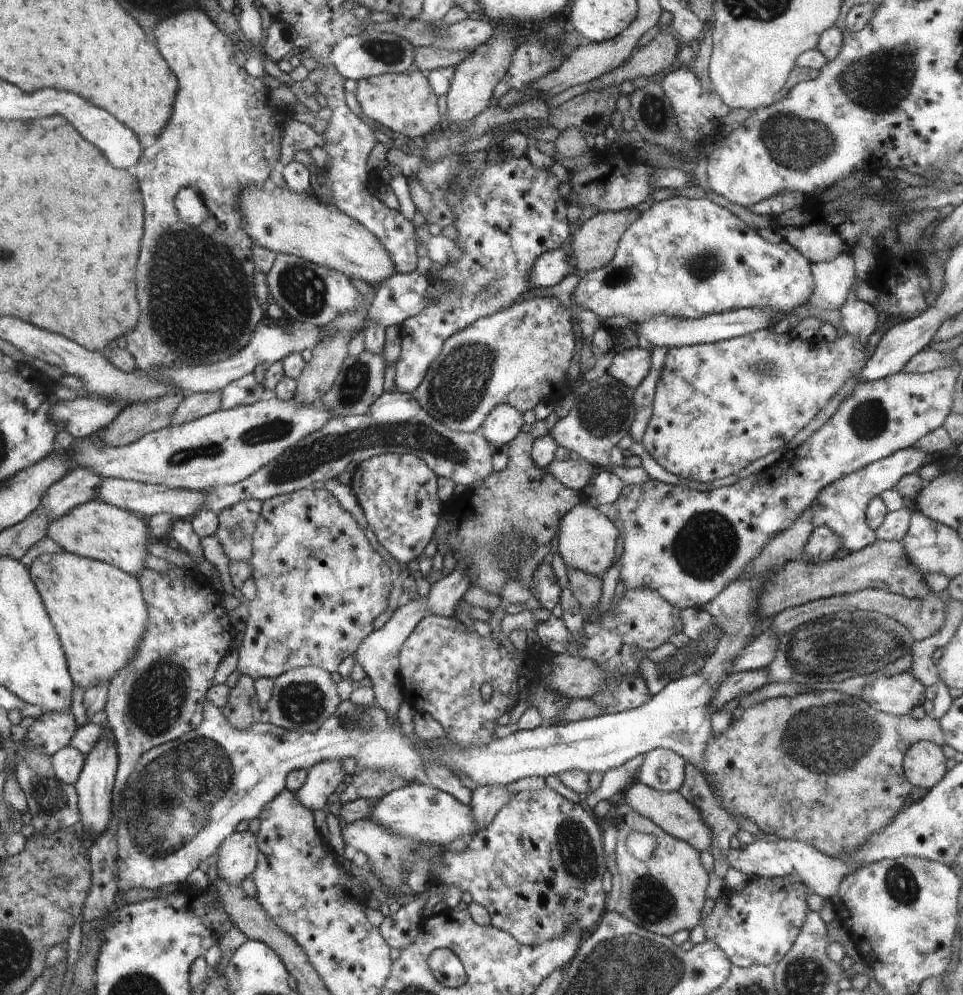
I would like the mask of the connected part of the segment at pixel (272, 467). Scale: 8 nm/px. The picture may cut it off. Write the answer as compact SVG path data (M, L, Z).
M396 390L383 392L375 405L362 416L332 417L320 430L304 436L292 448L286 448L278 458L266 462L254 474L237 484L219 485L208 489L204 510L218 515L240 502L257 499L262 502L299 489L321 486L346 471L351 462L362 462L384 453L414 454L427 463L435 475L448 478L456 485L471 487L473 482L490 476L494 449L477 433L448 430L444 424L430 418L420 406L414 394L402 394Z

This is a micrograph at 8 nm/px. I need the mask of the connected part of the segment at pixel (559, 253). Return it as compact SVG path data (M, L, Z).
M567 249L552 250L541 256L532 266L531 283L536 288L550 288L559 284L575 270Z

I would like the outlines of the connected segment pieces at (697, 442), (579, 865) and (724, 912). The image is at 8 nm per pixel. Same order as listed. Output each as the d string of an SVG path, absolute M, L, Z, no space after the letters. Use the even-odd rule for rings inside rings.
M771 327L721 342L668 349L668 353L664 358L664 367L662 368L662 372L660 372L658 384L656 384L653 412L646 432L642 436L641 444L662 468L682 479L690 479L703 483L736 474L761 457L785 448L785 445L807 426L817 416L818 412L826 406L828 400L844 386L844 382L850 380L850 378L854 378L860 370L862 371L864 369L866 362L868 362L871 356L870 352L868 352L868 343L867 340L860 342L858 338L850 338L848 335L840 336L834 342L826 342L821 337L811 340L801 340L793 333L777 334Z
M547 785L538 791L526 790L513 794L510 802L499 811L494 821L484 830L479 830L471 838L464 852L451 852L447 849L444 850L441 856L443 868L440 870L440 883L445 886L454 884L462 890L462 893L468 892L468 894L471 894L472 901L483 906L490 913L491 926L508 932L516 942L524 944L524 946L536 946L542 942L554 940L554 938L564 937L564 930L570 932L572 926L576 926L578 930L587 931L602 916L604 900L606 900L604 890L602 890L602 874L606 870L606 854L604 854L604 848L602 848L602 840L600 840L600 828L592 820L592 816L586 812L586 808L580 808L579 804L574 804L566 798L562 798L556 790Z
M796 874L774 879L752 877L740 892L725 889L704 922L700 922L705 940L720 946L733 966L773 967L788 953L802 929L809 910L806 894L810 892Z

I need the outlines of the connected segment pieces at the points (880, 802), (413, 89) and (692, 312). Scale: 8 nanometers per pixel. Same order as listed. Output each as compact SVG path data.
M834 690L823 692L810 691L797 696L770 698L769 700L764 700L764 702L758 702L758 704L746 708L742 718L733 720L732 724L720 736L716 737L714 734L711 734L711 739L707 743L707 751L704 754L706 761L704 762L703 774L710 778L709 785L714 796L717 796L720 806L732 818L752 820L752 823L758 826L758 829L764 836L766 834L774 834L774 836L778 836L781 839L808 842L816 850L820 850L822 854L830 857L846 858L850 854L854 854L856 850L860 850L876 834L880 834L880 830L884 830L888 826L888 822L894 818L894 814L906 806L906 798L911 795L913 786L905 778L903 759L910 746L920 741L929 741L940 747L944 746L942 730L940 730L938 721L931 715L926 715L922 720L914 720L909 715L898 716L878 712L878 710L868 706L864 700L860 700L859 696L846 695Z
M418 70L402 74L382 74L374 78L358 81L356 99L364 116L390 128L392 132L399 132L410 139L434 132L436 124L440 122L440 112L436 106L436 94L426 76Z
M674 196L674 198L662 200L662 202L654 202L647 210L640 213L639 220L626 231L619 242L615 258L612 258L611 263L603 268L582 274L580 282L572 291L571 300L578 310L591 311L600 319L622 315L629 318L634 324L638 324L642 320L647 320L650 316L663 315L669 318L698 319L725 311L748 308L770 309L792 314L804 309L814 288L811 263L798 250L790 246L787 241L772 243L761 238L756 230L749 228L740 220L739 216L732 214L724 206L717 206L706 198L690 200L690 198Z

